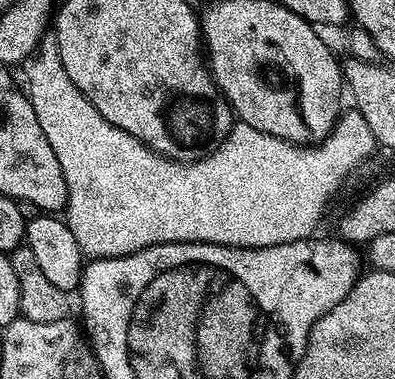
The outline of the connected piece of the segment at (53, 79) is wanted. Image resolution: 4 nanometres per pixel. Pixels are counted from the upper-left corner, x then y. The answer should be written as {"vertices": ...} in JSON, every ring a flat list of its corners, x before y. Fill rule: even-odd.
{"vertices":[[47,33,44,35,26,63,22,64,21,71,27,78,25,94,33,105,33,113,37,113,37,125,41,125,41,130,45,132,49,145,53,145,53,153,57,153,61,173,65,173,65,185,67,186,65,222,67,228,73,233,73,237,77,237,77,245,83,250,84,256,88,260,125,257,158,243,216,243,230,247,272,247,298,239,310,239,316,234,315,226,318,225,319,218,322,217,323,210,326,209,327,202,331,199,331,194,338,189,343,178,362,159,377,151,373,129,369,129,365,117,361,117,359,111,348,109,348,111,344,110,335,120,335,127,327,134,327,137,314,145,290,143,284,139,273,137,269,133,261,133,257,129,253,129,253,125,248,123,236,122,232,126,231,132,225,137,225,141,216,151,212,151,204,159,195,159,192,163,178,163,176,159,166,159,163,155,158,155,156,151,149,149,141,141,137,141,137,137,109,125,109,121,105,121,105,117,101,117,101,113,97,113,97,109,93,109,89,97,85,97,85,93,81,93,81,89,77,89,77,85,73,85,69,73,65,73,65,65,61,65,61,49,57,45,54,34]]}

